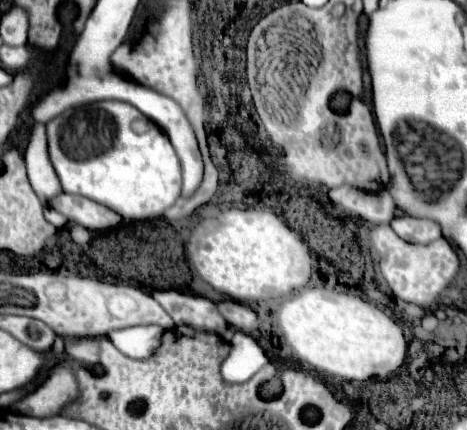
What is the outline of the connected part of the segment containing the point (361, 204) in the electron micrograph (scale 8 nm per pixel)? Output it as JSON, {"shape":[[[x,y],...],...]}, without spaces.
{"shape":[[[340,186],[330,190],[328,196],[334,204],[342,206],[350,216],[358,216],[374,224],[390,222],[396,212],[396,206],[392,206],[392,198],[388,194],[380,196],[356,190],[352,186]]]}

